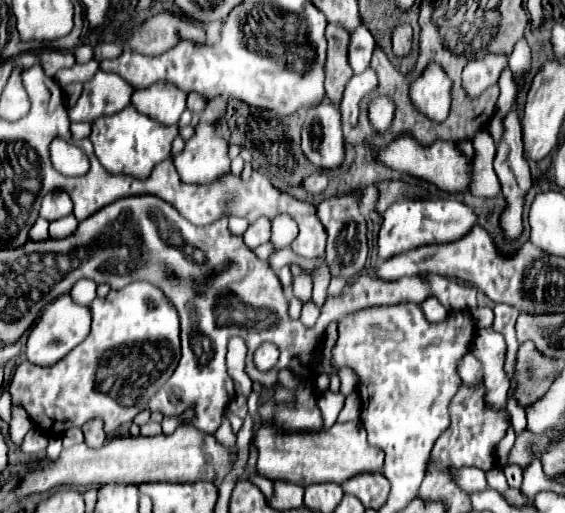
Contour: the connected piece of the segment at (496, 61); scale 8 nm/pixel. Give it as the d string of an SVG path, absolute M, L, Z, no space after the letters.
M484 54L482 58L468 62L468 66L462 72L464 92L468 94L468 98L476 98L476 94L482 94L488 86L498 84L498 78L506 66L506 54Z

